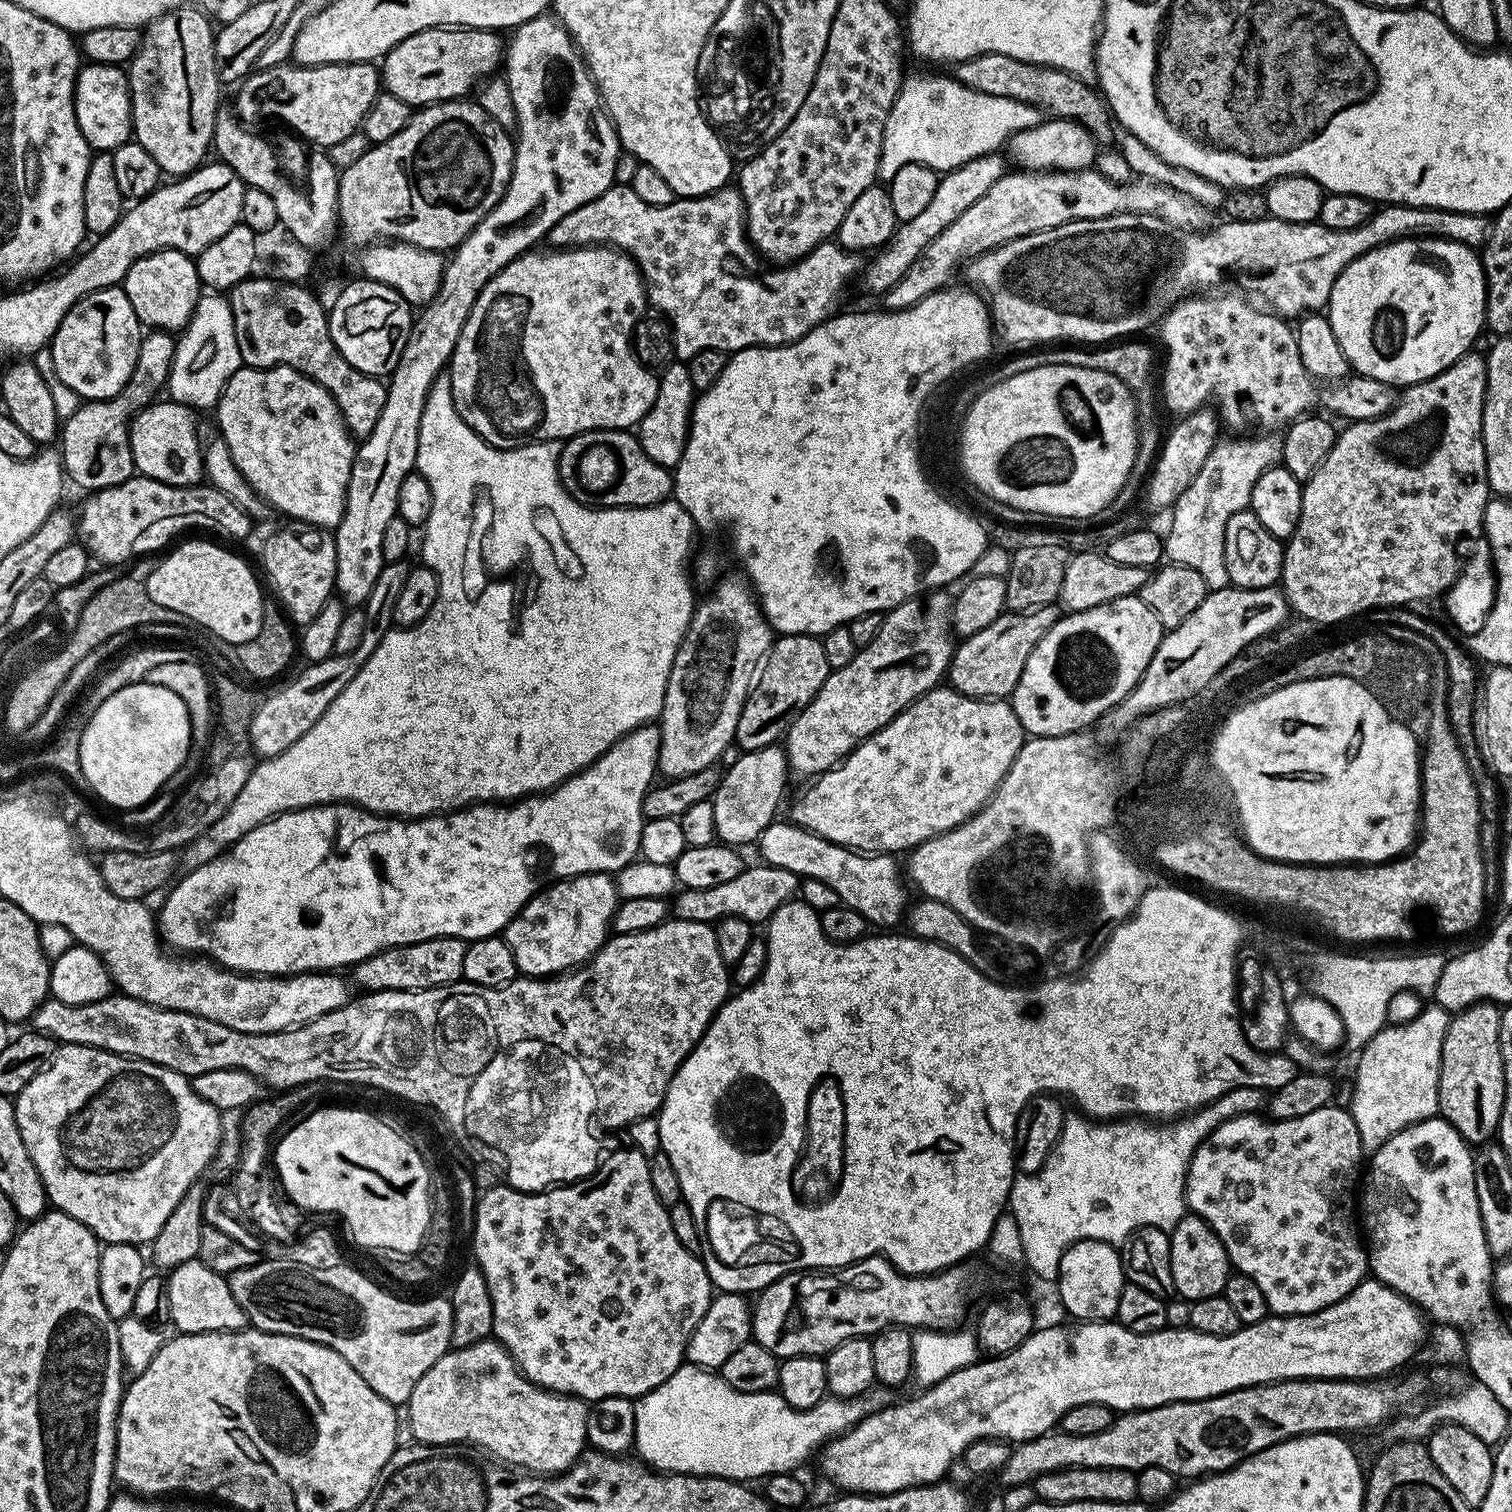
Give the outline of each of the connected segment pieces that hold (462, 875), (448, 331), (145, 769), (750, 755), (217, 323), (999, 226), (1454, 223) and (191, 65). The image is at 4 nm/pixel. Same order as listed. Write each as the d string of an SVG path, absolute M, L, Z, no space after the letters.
M645 726L625 734L589 768L576 772L569 780L562 781L543 794L525 796L511 803L470 804L459 812L419 818L381 816L379 812L368 812L354 804L315 804L313 808L296 808L293 812L284 812L281 816L273 816L271 820L262 822L237 844L233 844L226 854L185 871L185 876L181 875L167 889L164 907L158 912L158 924L166 933L169 949L180 954L199 954L230 972L249 976L296 976L300 972L344 970L340 968L355 966L382 950L397 948L403 944L417 944L443 936L456 936L465 942L494 936L503 933L505 926L519 914L522 906L526 906L526 902L540 891L545 881L566 880L570 876L581 876L587 872L616 874L637 859L640 835L645 822L642 802L654 783L659 762L660 729L656 726Z
M544 22L521 24L511 33L512 41L507 41L506 44L506 79L516 111L516 128L520 132L520 137L517 135L514 140L512 177L506 194L497 202L494 210L490 210L486 218L482 218L482 222L478 222L478 226L470 230L468 237L456 245L450 259L445 263L440 289L436 291L435 298L423 305L413 319L408 341L398 358L398 366L390 373L382 414L378 414L374 430L370 430L370 434L359 441L356 450L350 470L346 506L340 524L334 529L334 592L349 609L359 608L366 603L370 598L370 590L374 590L374 582L378 582L378 574L384 569L386 561L382 554L382 537L390 518L397 516L398 490L402 487L402 478L406 478L406 474L413 472L416 467L418 434L428 391L436 377L449 367L452 352L462 334L462 326L468 321L480 292L508 263L535 249L536 243L543 241L548 231L562 218L566 218L566 214L578 210L578 206L590 203L616 184L616 163L622 149L620 139L616 137L616 128L604 111L596 81L592 79L588 65L573 44L568 31L556 22L540 23Z
M147 682L131 684L118 694L110 694L98 710L94 710L84 733L80 739L80 761L82 774L86 778L88 788L96 791L108 804L116 808L140 808L152 795L163 789L166 778L182 766L192 741L192 723L186 710L186 702L174 694L174 690L166 690L166 686L154 686Z
M783 747L759 748L753 752L741 751L740 757L720 777L720 784L710 799L714 806L716 835L729 846L755 845L760 836L777 819L784 787L790 781L788 753Z
M201 302L196 305L190 322L176 340L176 353L166 385L167 395L176 403L186 404L193 410L211 409L218 402L228 379L241 366L231 303Z
M1019 170L998 178L978 202L959 215L925 249L893 288L883 293L883 307L888 310L913 308L922 298L940 291L949 283L948 275L956 263L967 261L990 248L996 248L1019 236L1029 236L1071 220L1101 220L1134 212L1157 216L1190 232L1207 229L1209 209L1199 200L1164 184L1136 182L1123 188L1093 170Z
M1389 204L1383 210L1385 212L1377 211L1371 221L1360 228L1351 228L1348 232L1335 232L1333 228L1330 228L1330 236L1324 238L1324 242L1320 244L1320 250L1322 250L1322 246L1328 242L1328 250L1322 250L1320 262L1312 262L1316 270L1310 270L1310 278L1308 278L1308 282L1310 282L1308 284L1308 302L1312 302L1313 306L1308 304L1308 306L1302 306L1302 309L1294 310L1294 318L1323 309L1330 298L1334 282L1342 274L1344 267L1357 260L1362 253L1376 247L1377 244L1387 244L1405 238L1435 238L1456 240L1459 244L1476 246L1486 236L1486 220L1480 214L1447 212L1441 208L1409 208L1398 204Z
M177 6L164 13L151 25L152 29L142 36L142 43L135 56L130 61L130 67L127 69L128 91L132 93L132 130L134 133L135 143L141 144L146 150L150 150L150 158L154 158L154 162L158 162L161 173L167 174L169 177L179 178L189 176L196 171L201 164L205 163L207 152L212 148L212 135L214 134L214 126L216 125L216 113L221 111L220 104L220 84L222 85L222 77L218 71L218 61L216 59L216 36L214 35L213 21L199 7L183 8Z

